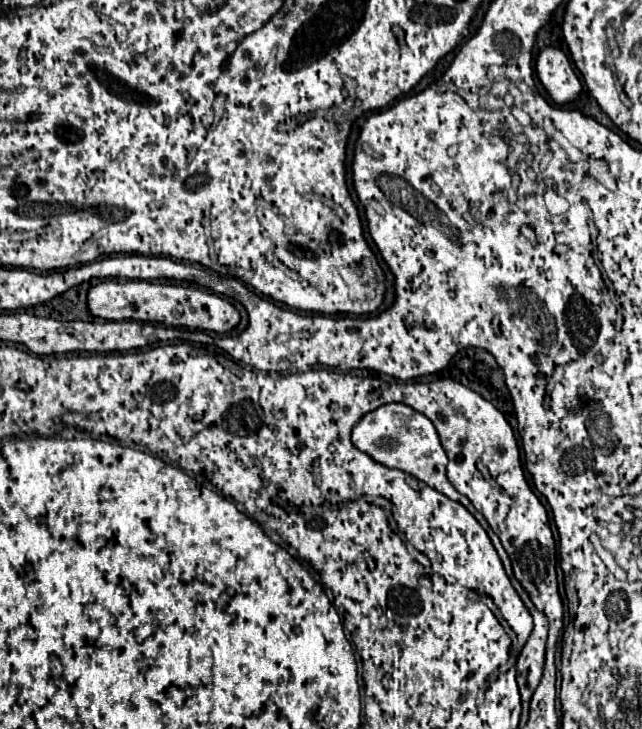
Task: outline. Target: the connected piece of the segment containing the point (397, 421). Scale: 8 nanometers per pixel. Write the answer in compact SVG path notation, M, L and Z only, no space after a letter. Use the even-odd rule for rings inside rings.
M392 402L392 404L384 404L368 414L364 414L356 426L352 428L352 444L368 454L372 460L376 460L378 464L386 466L386 468L396 468L402 472L412 474L414 478L426 482L428 486L432 486L434 490L446 494L450 500L456 500L460 504L464 504L484 526L486 522L482 520L482 516L476 512L476 508L472 506L472 502L462 496L446 478L446 452L440 444L438 432L434 428L434 424L420 412L416 412L414 408L400 404L400 402Z

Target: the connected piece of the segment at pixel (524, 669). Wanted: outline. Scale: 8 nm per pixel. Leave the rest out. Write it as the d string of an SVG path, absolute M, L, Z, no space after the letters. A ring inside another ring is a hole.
M520 588L520 596L534 618L534 630L532 630L524 650L518 656L518 686L520 686L520 694L522 694L522 706L528 708L530 698L532 698L536 686L540 684L542 670L544 670L544 652L546 652L544 644L548 640L548 618L532 604L532 600L528 598L528 594L522 588Z

